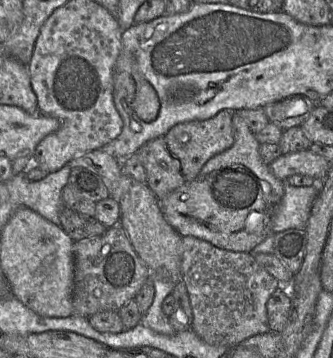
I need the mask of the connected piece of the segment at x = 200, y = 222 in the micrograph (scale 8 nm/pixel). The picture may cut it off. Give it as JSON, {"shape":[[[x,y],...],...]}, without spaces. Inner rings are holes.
{"shape":[[[233,112],[233,145],[211,157],[194,180],[158,199],[168,223],[183,237],[194,236],[235,252],[251,252],[272,232],[272,218],[284,194],[284,181],[276,178],[261,158],[260,143],[246,122]]]}

